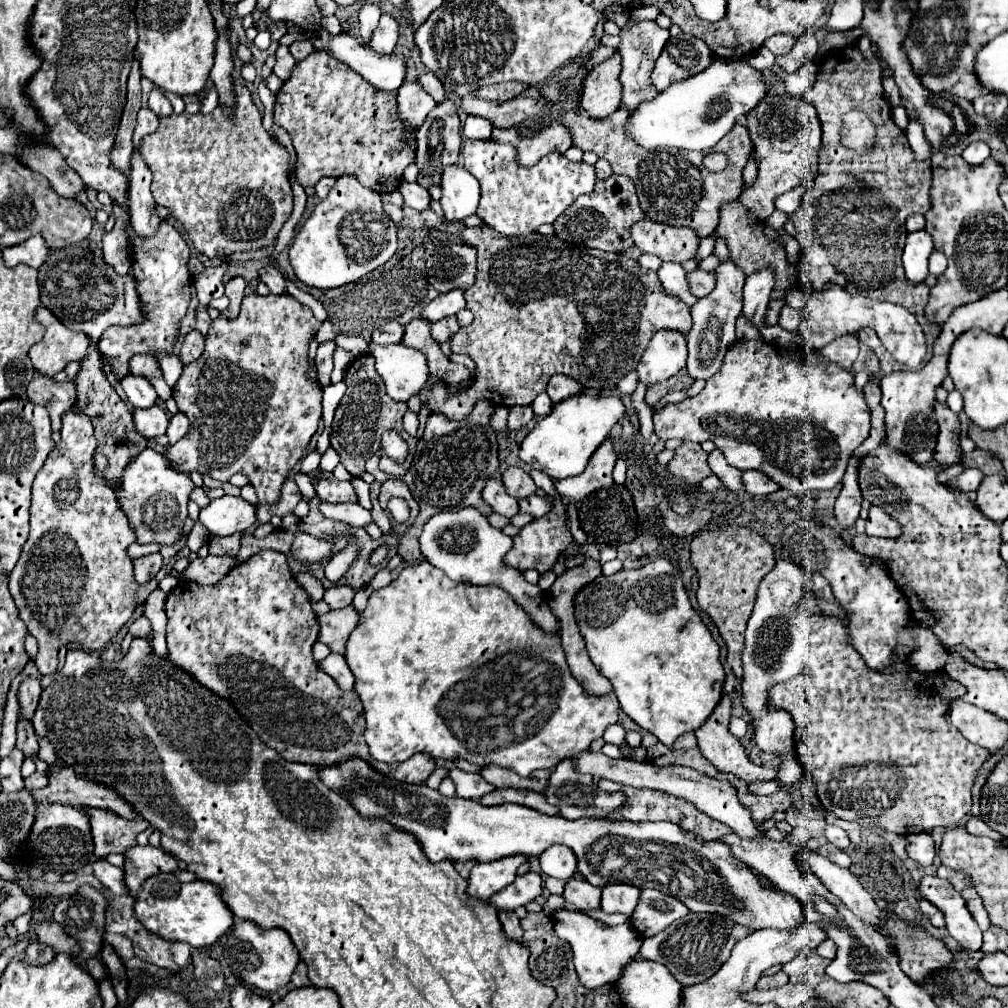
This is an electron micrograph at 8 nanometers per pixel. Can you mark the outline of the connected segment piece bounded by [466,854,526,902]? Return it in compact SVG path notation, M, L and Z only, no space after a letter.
M508 856L496 862L480 862L472 868L468 880L468 898L488 902L492 894L510 886L516 880L518 868L526 862L526 856Z

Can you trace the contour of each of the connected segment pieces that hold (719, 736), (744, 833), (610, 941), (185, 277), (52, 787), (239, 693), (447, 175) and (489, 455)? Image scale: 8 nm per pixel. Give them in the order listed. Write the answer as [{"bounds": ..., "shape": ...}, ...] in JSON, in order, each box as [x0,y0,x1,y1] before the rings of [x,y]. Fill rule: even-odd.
[{"bounds":[696,694,778,782],"shape":[[[722,694],[720,702],[716,704],[714,712],[710,714],[710,718],[704,722],[704,726],[700,726],[700,730],[696,730],[696,738],[698,738],[698,748],[704,754],[706,760],[710,760],[718,770],[722,772],[732,772],[736,776],[740,776],[746,782],[754,782],[754,780],[772,780],[778,774],[778,768],[770,768],[770,766],[756,766],[754,762],[750,762],[750,758],[746,756],[744,746],[738,742],[738,738],[734,738],[728,732],[728,722],[732,716],[732,704],[728,694]]]},{"bounds":[572,750,766,840],"shape":[[[586,750],[584,754],[576,754],[576,756],[572,756],[572,760],[582,774],[590,774],[594,778],[608,778],[608,780],[614,780],[614,782],[620,782],[626,786],[634,786],[634,788],[660,790],[660,792],[672,794],[676,798],[688,800],[700,812],[726,824],[734,834],[738,834],[744,840],[766,838],[764,830],[760,826],[756,826],[756,822],[752,820],[752,812],[738,800],[736,788],[730,782],[708,778],[706,774],[700,774],[686,766],[656,766],[652,762],[636,762],[636,760],[624,760],[624,758],[612,760],[612,758],[604,756],[602,752],[592,752],[592,750]]]},{"bounds":[552,910,644,988],"shape":[[[556,910],[552,912],[552,922],[556,936],[566,940],[572,946],[574,952],[574,966],[578,972],[580,982],[586,988],[598,988],[604,984],[614,984],[622,968],[638,956],[638,950],[642,946],[644,936],[634,930],[632,924],[620,924],[620,926],[606,926],[600,920],[594,920],[592,916],[580,912],[580,910]]]},{"bounds":[98,224,190,378],"shape":[[[160,224],[158,234],[154,238],[142,240],[130,230],[130,242],[132,242],[132,252],[134,252],[134,266],[132,274],[138,284],[138,292],[144,304],[146,320],[136,326],[128,328],[108,328],[100,342],[98,348],[104,356],[108,356],[108,364],[112,366],[114,374],[118,378],[124,378],[128,374],[128,360],[134,354],[154,354],[158,350],[168,350],[172,352],[172,346],[176,336],[178,336],[178,322],[186,316],[186,310],[190,306],[190,274],[188,274],[188,258],[190,258],[190,248],[186,246],[184,238],[178,234],[178,230],[170,224]]]},{"bounds":[30,766,140,820],"shape":[[[68,766],[60,772],[54,772],[50,776],[50,784],[46,788],[32,790],[30,794],[38,804],[56,802],[56,804],[70,804],[76,808],[78,806],[82,806],[82,808],[96,806],[96,808],[112,810],[128,820],[140,818],[140,814],[136,814],[136,810],[132,810],[128,806],[128,802],[124,802],[124,798],[120,798],[120,794],[116,794],[116,790],[112,790],[108,786],[100,786],[100,782],[88,782],[88,778],[80,778]]]},{"bounds":[166,550,434,784],"shape":[[[262,550],[248,562],[236,564],[220,582],[200,586],[196,582],[178,582],[166,598],[168,614],[168,652],[170,660],[184,672],[192,674],[200,686],[208,686],[216,696],[232,702],[246,724],[264,738],[264,744],[274,748],[288,762],[304,764],[334,764],[350,756],[360,756],[376,770],[410,784],[424,784],[434,770],[430,754],[414,754],[406,768],[394,768],[376,762],[364,742],[364,710],[354,692],[342,692],[336,682],[320,670],[312,658],[312,646],[318,640],[316,614],[310,596],[294,580],[288,570],[286,556],[274,550]]]},{"bounds":[442,166,480,222],"shape":[[[450,166],[442,174],[442,210],[446,222],[462,222],[478,210],[480,186],[462,166]]]},{"bounds":[402,400,498,562],"shape":[[[488,400],[476,402],[474,410],[460,422],[448,420],[442,414],[430,414],[426,420],[424,436],[418,440],[414,462],[410,470],[402,476],[402,480],[410,486],[418,506],[420,514],[414,522],[414,552],[402,552],[402,558],[406,562],[418,562],[420,558],[420,544],[418,536],[422,526],[438,512],[452,512],[462,510],[466,506],[472,506],[480,510],[484,516],[490,516],[492,508],[482,500],[482,488],[484,482],[494,476],[498,470],[498,442],[496,432],[490,428],[488,418],[494,412],[494,406]]]}]

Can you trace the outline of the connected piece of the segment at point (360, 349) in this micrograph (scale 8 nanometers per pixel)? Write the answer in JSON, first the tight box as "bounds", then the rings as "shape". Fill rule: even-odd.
{"bounds":[334,334,368,357],"shape":[[[340,334],[340,336],[336,336],[336,340],[334,340],[338,346],[342,346],[342,348],[348,348],[348,350],[352,350],[354,356],[359,357],[364,354],[368,354],[368,344],[361,337],[350,337],[344,336],[344,334]]]}

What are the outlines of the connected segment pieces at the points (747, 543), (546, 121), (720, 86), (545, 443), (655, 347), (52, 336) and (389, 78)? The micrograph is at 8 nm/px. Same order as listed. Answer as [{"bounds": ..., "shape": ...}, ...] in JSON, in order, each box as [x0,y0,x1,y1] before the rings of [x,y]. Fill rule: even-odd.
[{"bounds":[690,526,774,682],"shape":[[[726,526],[720,530],[704,530],[690,542],[692,566],[698,570],[700,586],[696,598],[700,608],[718,626],[720,636],[728,646],[728,664],[736,678],[742,682],[742,650],[744,630],[756,602],[756,590],[768,570],[774,568],[772,544],[758,532],[742,526]]]},{"bounds":[492,114,572,166],"shape":[[[554,114],[530,118],[508,130],[494,128],[492,140],[516,146],[516,152],[518,152],[516,162],[520,166],[532,166],[542,156],[546,156],[550,152],[562,154],[572,146],[570,132],[566,130],[566,126],[562,126],[558,122],[558,118]]]},{"bounds":[626,58,768,150],"shape":[[[716,58],[704,72],[694,78],[682,80],[678,88],[674,84],[660,92],[654,100],[642,102],[626,124],[626,132],[644,148],[684,148],[684,150],[710,150],[740,116],[752,112],[764,92],[768,82],[748,62],[742,60],[720,60]]]},{"bounds":[520,392,624,480],"shape":[[[584,392],[566,398],[554,404],[552,412],[530,430],[530,434],[524,438],[520,446],[520,458],[532,468],[538,468],[548,476],[554,476],[552,480],[576,476],[586,468],[594,450],[606,440],[612,426],[620,418],[624,418],[624,414],[624,402],[618,396],[592,396],[590,392]]]},{"bounds":[636,330,686,384],"shape":[[[658,330],[638,362],[636,374],[642,384],[668,380],[686,366],[686,338],[672,330]]]},{"bounds":[28,306,90,376],"shape":[[[44,306],[36,308],[36,320],[46,326],[46,334],[30,348],[28,356],[40,374],[54,376],[64,370],[68,362],[84,358],[86,348],[90,346],[86,334],[68,330],[50,310],[44,310]]]},{"bounds":[312,30,406,92],"shape":[[[316,30],[314,36],[312,36],[312,40],[314,40],[314,48],[316,48],[316,50],[328,52],[332,58],[336,58],[336,60],[340,60],[342,64],[346,64],[348,68],[356,70],[360,76],[364,76],[372,86],[376,86],[376,88],[380,88],[380,90],[396,92],[396,90],[402,86],[402,82],[404,82],[404,74],[406,74],[406,60],[404,60],[404,56],[398,56],[398,54],[378,56],[376,52],[364,48],[356,38],[352,38],[352,36],[344,34],[344,32],[340,32],[338,36],[332,36],[332,34],[326,32],[326,30]]]}]

